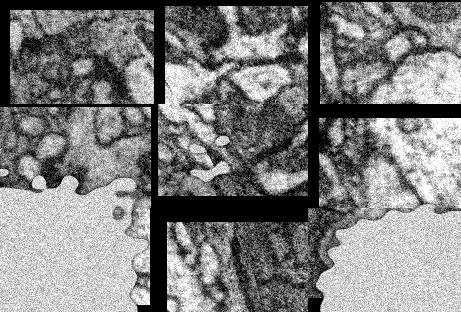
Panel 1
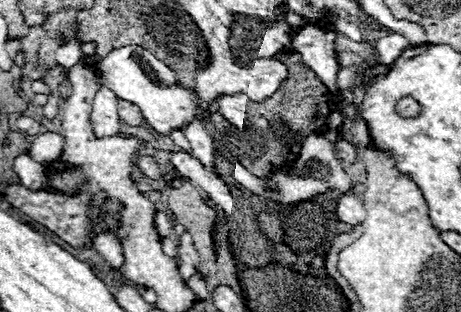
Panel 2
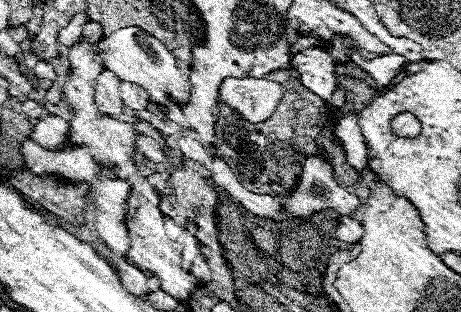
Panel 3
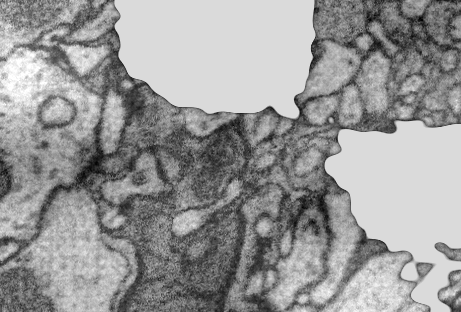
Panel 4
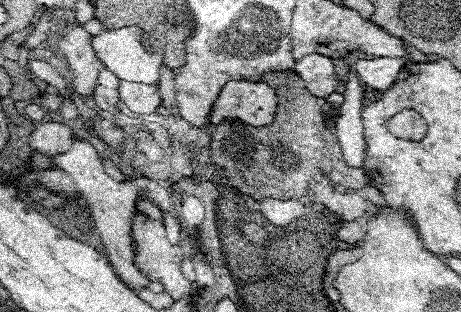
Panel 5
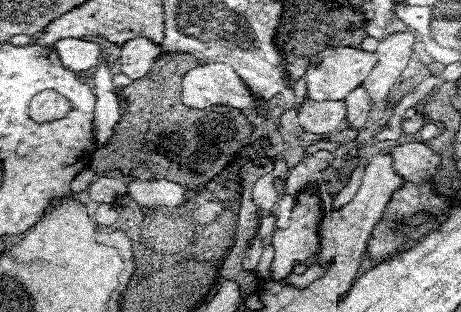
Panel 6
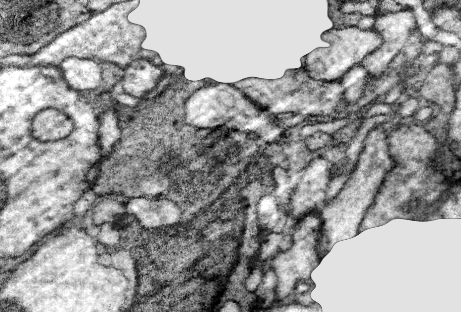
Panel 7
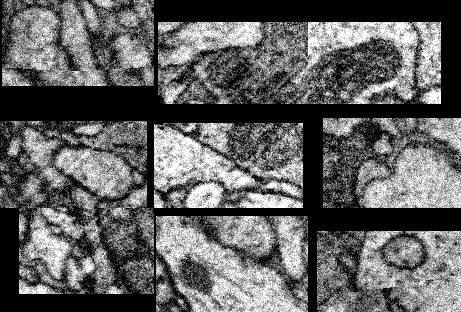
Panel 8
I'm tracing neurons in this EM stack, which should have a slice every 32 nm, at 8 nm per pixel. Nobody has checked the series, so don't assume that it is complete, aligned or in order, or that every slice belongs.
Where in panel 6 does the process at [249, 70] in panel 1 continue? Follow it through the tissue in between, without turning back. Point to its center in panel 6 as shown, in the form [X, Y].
[215, 84]

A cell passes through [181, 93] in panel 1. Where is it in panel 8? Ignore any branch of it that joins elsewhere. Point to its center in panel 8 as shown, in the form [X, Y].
[106, 174]

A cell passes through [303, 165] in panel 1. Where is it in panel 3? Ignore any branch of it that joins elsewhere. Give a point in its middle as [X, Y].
[318, 190]

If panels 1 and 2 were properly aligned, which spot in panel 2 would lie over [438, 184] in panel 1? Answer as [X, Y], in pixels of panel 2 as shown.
[435, 169]

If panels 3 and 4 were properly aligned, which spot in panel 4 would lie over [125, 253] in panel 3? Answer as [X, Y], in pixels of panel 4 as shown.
[332, 266]

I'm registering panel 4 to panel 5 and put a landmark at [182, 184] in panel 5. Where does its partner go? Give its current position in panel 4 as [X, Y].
[275, 197]

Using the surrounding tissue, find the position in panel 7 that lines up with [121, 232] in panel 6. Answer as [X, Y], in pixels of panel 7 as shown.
[125, 251]

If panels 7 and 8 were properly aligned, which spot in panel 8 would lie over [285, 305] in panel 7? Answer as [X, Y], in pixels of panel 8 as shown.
[55, 286]

